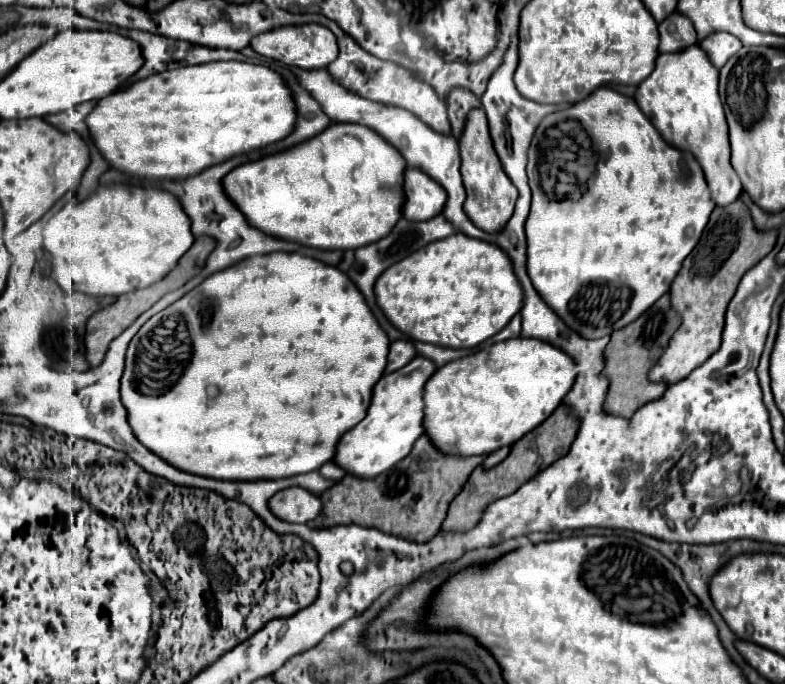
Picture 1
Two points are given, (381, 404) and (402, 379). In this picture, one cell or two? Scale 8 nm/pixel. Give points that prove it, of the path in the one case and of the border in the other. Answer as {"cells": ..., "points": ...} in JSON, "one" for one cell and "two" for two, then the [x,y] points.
{"cells":"one","points":[[380,399],[388,396]]}

